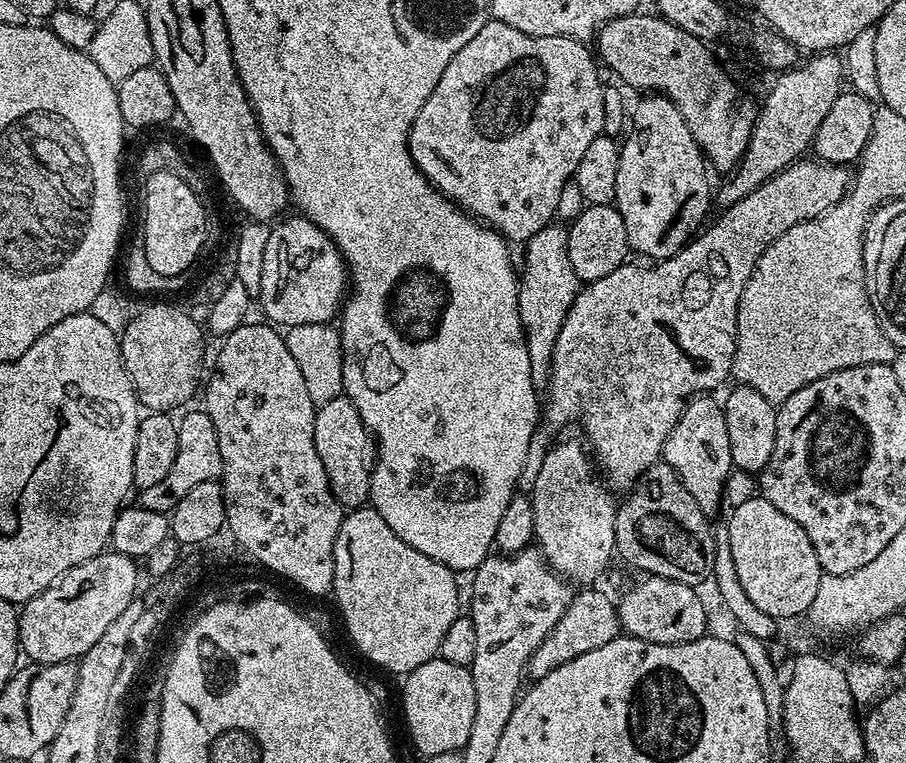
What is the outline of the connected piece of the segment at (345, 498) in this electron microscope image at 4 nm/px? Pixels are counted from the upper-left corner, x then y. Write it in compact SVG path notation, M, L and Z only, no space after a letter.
M341 394L317 407L314 418L314 446L318 450L318 458L322 458L322 470L326 470L330 490L334 498L338 498L341 508L351 510L365 507L370 500L374 440L351 398Z

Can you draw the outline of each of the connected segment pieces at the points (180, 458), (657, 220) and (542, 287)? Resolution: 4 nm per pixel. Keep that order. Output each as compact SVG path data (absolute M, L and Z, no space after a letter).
M203 410L188 412L184 417L179 417L176 425L178 430L178 455L174 457L174 462L170 465L170 470L162 477L162 482L158 482L149 488L139 489L139 507L155 512L171 514L194 490L194 486L199 486L201 482L219 481L224 474L222 466L222 450L218 450L218 430L214 430L214 422L210 422L210 414Z
M644 94L639 98L641 100L632 108L628 137L620 144L614 207L622 214L622 222L626 222L629 249L649 256L649 261L659 262L681 252L684 245L701 231L702 225L709 219L708 207L712 200L714 204L714 192L708 189L704 153L700 151L698 142L694 142L690 126L686 126L686 118L682 118L678 106L659 94Z
M553 222L538 230L523 245L524 272L522 268L518 280L518 310L524 327L526 350L530 354L532 378L537 382L547 381L558 330L562 330L562 322L566 322L566 314L582 287L582 282L574 274L572 259L568 257L568 238L567 227L563 223Z

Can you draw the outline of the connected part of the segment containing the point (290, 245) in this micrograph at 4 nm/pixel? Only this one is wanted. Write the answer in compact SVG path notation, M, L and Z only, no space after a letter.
M295 214L289 220L281 219L279 222L273 223L268 230L268 237L266 238L266 255L262 257L262 286L260 287L260 294L258 303L260 308L265 312L267 319L273 325L281 326L285 329L293 328L294 326L302 326L303 324L332 324L337 319L338 313L341 311L342 305L346 299L346 293L350 288L350 268L344 262L344 255L341 254L340 248L332 241L332 237L328 233L323 232L314 222L310 222L302 214Z

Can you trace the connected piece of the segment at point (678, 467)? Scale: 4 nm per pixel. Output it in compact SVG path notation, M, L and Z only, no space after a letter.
M708 394L692 397L682 410L678 422L674 422L674 430L664 443L663 463L668 464L678 474L682 486L690 490L694 502L704 513L714 514L720 508L720 499L724 496L724 483L728 480L728 472L733 471L730 458L730 433L726 431L726 418L719 399L711 400Z

